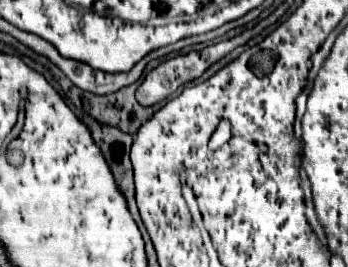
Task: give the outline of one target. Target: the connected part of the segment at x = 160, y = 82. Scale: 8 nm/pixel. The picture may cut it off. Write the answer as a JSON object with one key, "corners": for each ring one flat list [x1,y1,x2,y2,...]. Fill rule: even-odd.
{"corners":[[224,40,200,52,188,52,184,56,176,56,158,64,146,74,144,82,138,86,136,100,142,106,154,106,166,100,172,92,176,92,186,82,200,78,206,72,206,68,210,68,214,62,226,56,232,48,236,48,236,44,232,40]]}

